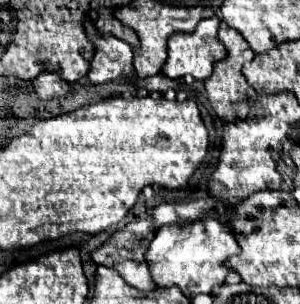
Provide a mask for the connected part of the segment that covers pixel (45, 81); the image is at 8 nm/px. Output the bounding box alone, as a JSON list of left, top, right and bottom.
[34,72,68,100]

